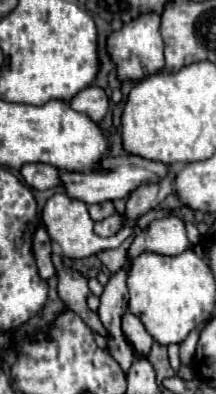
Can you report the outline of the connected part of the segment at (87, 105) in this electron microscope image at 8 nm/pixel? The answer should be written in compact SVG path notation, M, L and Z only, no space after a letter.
M86 87L70 101L70 107L100 123L108 113L108 97L100 87Z

